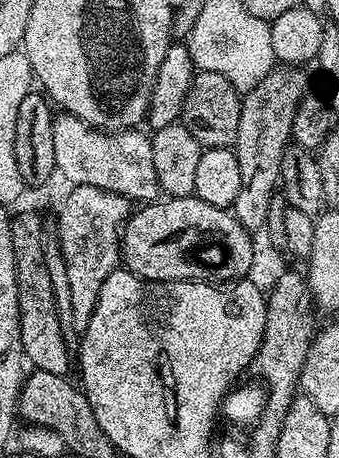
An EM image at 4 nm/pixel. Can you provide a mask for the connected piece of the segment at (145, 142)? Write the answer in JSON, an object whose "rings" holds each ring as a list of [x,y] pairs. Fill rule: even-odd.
{"rings":[[[57,113],[53,117],[54,124],[54,160],[59,177],[64,177],[72,186],[93,186],[102,188],[106,192],[114,192],[118,196],[129,200],[152,200],[161,193],[158,176],[154,172],[152,159],[152,139],[143,129],[118,130],[105,132],[95,126],[87,126],[78,116],[73,114]]]}

